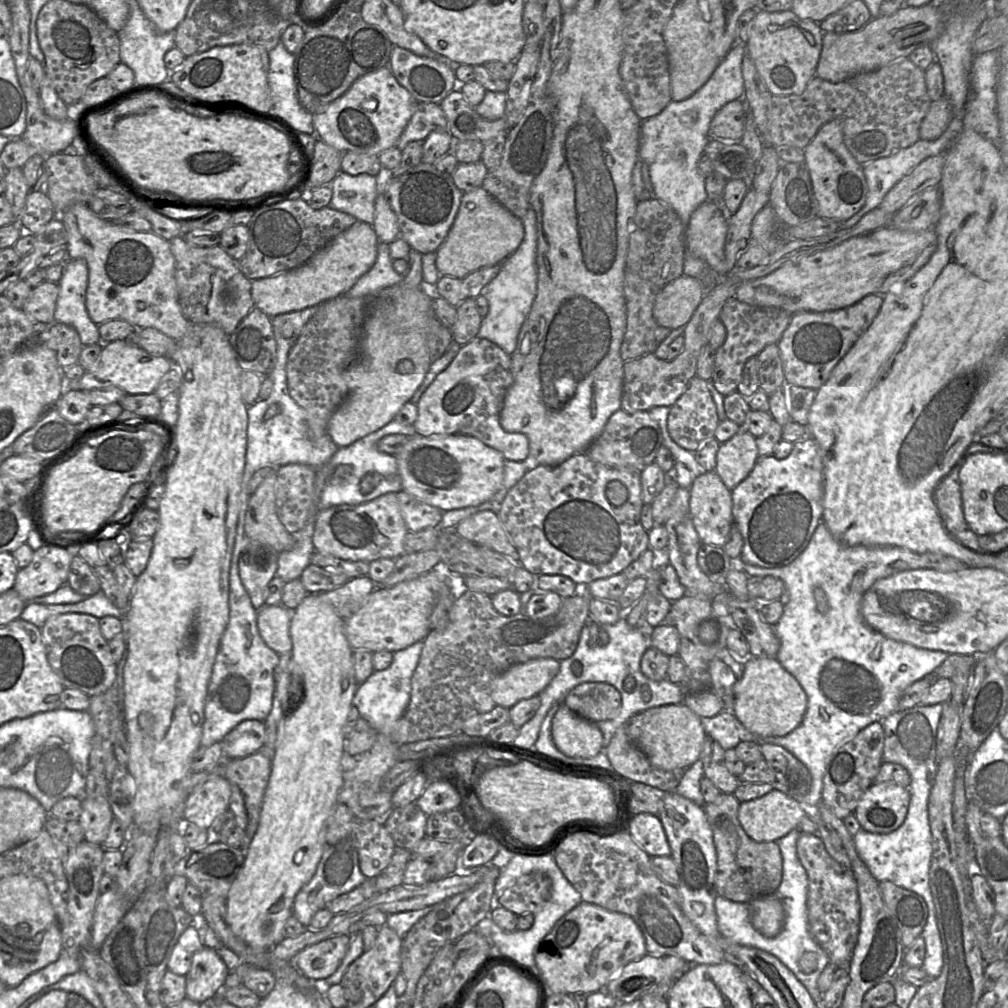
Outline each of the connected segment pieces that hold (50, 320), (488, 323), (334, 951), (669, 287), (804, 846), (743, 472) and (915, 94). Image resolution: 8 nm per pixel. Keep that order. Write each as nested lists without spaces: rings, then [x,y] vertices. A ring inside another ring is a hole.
[[[44,281],[32,289],[22,309],[37,324],[51,325],[55,322],[58,295],[58,283]]]
[[[528,209],[521,218],[524,237],[519,247],[503,262],[498,274],[483,288],[488,301],[488,314],[482,319],[478,337],[485,338],[502,348],[508,355],[516,349],[518,335],[526,320],[537,290],[537,228],[536,214]]]
[[[349,935],[322,940],[300,950],[292,962],[310,980],[325,979],[340,966],[349,945]]]
[[[680,275],[659,290],[653,306],[657,324],[670,330],[685,327],[704,296],[697,277]]]
[[[801,833],[797,840],[797,855],[808,876],[808,923],[815,941],[838,968],[848,968],[857,944],[860,926],[860,904],[857,882],[846,868],[827,852],[818,834]]]
[[[741,430],[720,444],[714,471],[724,485],[732,490],[750,474],[758,457],[756,437]]]
[[[908,59],[894,61],[837,83],[814,76],[800,94],[772,95],[764,145],[804,149],[823,124],[840,118],[845,146],[856,161],[864,165],[915,143],[931,102],[925,71]]]

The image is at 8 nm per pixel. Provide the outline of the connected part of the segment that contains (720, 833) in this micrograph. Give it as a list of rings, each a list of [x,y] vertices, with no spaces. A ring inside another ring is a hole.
[[[721,792],[715,801],[704,805],[704,810],[717,854],[717,895],[734,902],[749,903],[777,891],[783,877],[783,861],[777,841],[756,842],[746,834],[738,819],[740,804],[733,794]]]

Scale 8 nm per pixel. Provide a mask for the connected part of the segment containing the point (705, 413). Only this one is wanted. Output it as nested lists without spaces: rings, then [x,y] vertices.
[[[694,376],[688,382],[684,393],[670,407],[667,427],[671,438],[680,447],[695,452],[709,439],[714,438],[719,422],[716,404],[706,380]]]

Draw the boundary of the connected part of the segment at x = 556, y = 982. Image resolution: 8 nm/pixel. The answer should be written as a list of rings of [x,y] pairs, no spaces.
[[[581,901],[536,946],[534,959],[550,993],[591,994],[604,990],[625,965],[646,954],[644,936],[630,916]]]

